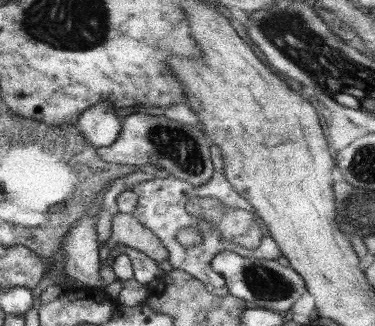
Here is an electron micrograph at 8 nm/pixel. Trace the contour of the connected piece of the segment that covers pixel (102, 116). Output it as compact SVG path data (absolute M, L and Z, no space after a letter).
M104 102L90 106L80 115L76 126L92 146L110 146L118 140L122 130L123 122L116 111L112 104Z

